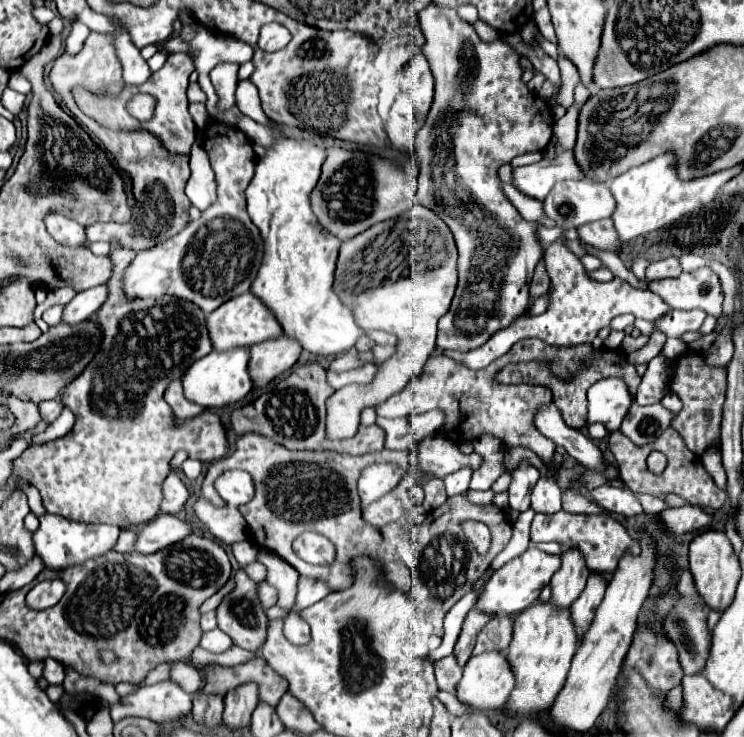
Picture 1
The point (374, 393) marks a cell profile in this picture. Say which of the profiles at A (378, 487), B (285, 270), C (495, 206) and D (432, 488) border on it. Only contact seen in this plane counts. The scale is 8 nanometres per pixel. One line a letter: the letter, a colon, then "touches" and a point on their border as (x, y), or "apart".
A: apart
B: touches (337, 294)
C: touches (457, 264)
D: apart

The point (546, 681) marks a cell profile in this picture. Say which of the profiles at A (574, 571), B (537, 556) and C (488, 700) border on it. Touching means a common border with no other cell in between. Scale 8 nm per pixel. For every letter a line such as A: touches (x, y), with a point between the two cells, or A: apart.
A: touches (560, 605)
B: touches (525, 608)
C: touches (513, 675)

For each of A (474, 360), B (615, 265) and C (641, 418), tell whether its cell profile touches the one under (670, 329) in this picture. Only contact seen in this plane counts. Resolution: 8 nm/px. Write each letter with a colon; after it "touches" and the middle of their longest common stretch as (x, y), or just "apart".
A: touches (661, 316)
B: apart
C: apart

